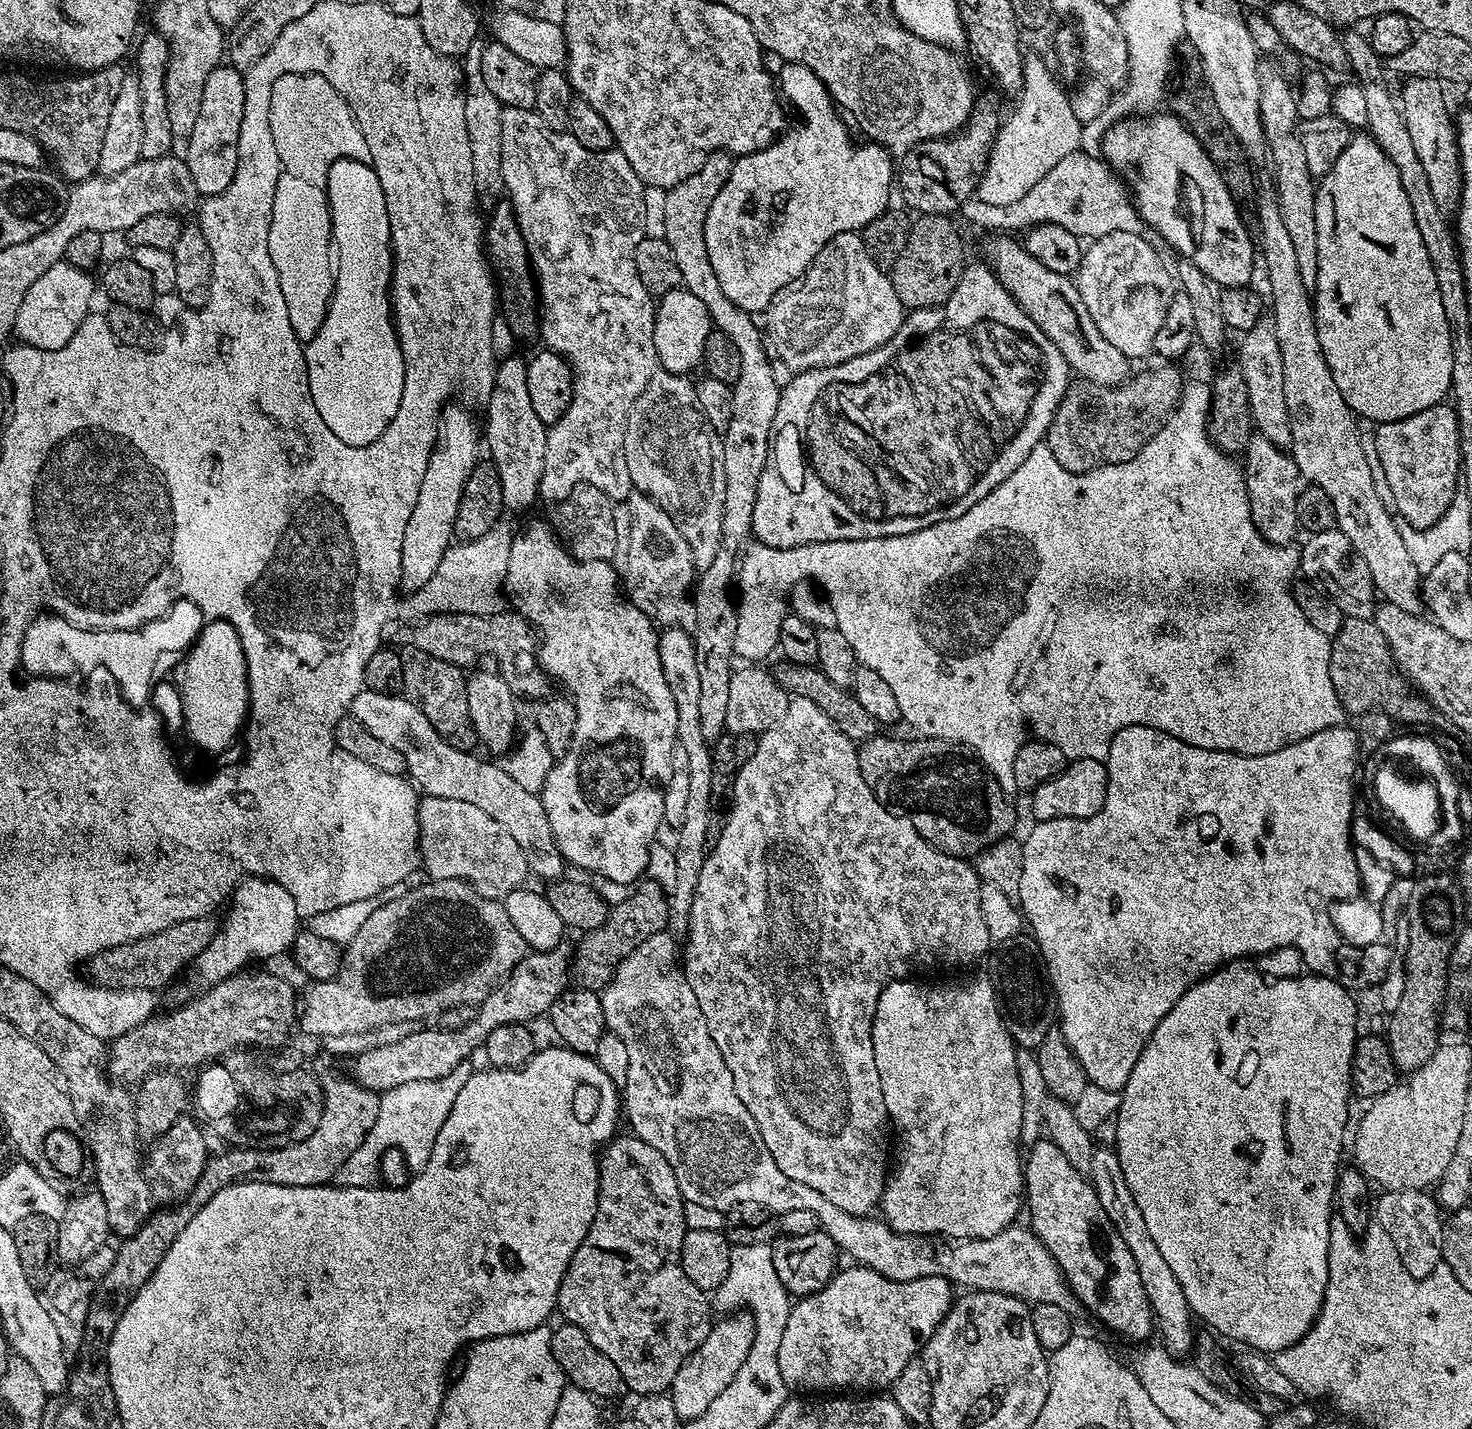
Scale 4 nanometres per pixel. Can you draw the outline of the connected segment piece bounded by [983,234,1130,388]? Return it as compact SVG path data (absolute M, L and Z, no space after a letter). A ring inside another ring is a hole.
M996 234L984 244L984 256L989 268L996 273L998 282L1002 282L1002 286L1006 286L1006 290L1012 295L1019 308L1026 313L1034 322L1034 326L1038 326L1038 330L1042 330L1042 334L1046 334L1046 338L1050 338L1056 344L1058 355L1066 358L1069 369L1073 373L1076 372L1081 381L1089 384L1096 384L1099 388L1114 388L1129 379L1128 372L1129 357L1122 354L1122 350L1106 342L1106 338L1102 338L1102 334L1098 330L1098 326L1094 326L1094 318L1090 318L1090 310L1086 310L1086 302L1082 302L1082 294L1076 288L1075 279L1071 275L1056 271L1055 268L1047 268L1042 266L1042 262L1038 262L1038 258L1034 258L1028 252L1027 247L1023 243L1020 244L1008 234Z

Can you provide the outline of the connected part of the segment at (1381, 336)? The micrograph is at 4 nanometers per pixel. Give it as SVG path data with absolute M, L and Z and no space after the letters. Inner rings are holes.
M1353 135L1352 141L1346 146L1346 150L1342 150L1338 162L1334 162L1334 166L1330 166L1328 173L1319 177L1318 180L1316 201L1314 202L1314 226L1318 226L1318 278L1314 289L1314 307L1316 309L1318 343L1322 345L1322 354L1334 374L1334 383L1337 384L1338 390L1346 398L1349 406L1352 407L1353 413L1359 414L1361 417L1364 415L1366 419L1372 420L1371 422L1376 424L1385 424L1402 418L1410 418L1410 414L1418 414L1418 410L1430 410L1430 406L1445 403L1452 386L1452 347L1450 346L1450 326L1446 326L1446 313L1442 311L1442 297L1438 294L1438 286L1432 283L1434 266L1430 266L1430 254L1426 254L1426 245L1422 243L1422 234L1418 231L1418 222L1414 222L1414 209L1410 206L1410 198L1406 198L1406 190L1402 190L1402 178L1398 178L1398 170L1394 166L1394 162L1390 162L1390 158L1386 158L1386 154L1376 145L1376 141L1372 139L1371 135L1363 135Z

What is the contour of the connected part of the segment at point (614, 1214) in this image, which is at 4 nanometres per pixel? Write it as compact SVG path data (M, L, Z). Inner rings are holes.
M620 1134L609 1140L599 1153L600 1181L594 1222L590 1222L590 1230L586 1238L582 1238L582 1246L578 1246L562 1278L556 1307L567 1323L578 1326L578 1330L582 1330L582 1334L594 1342L595 1349L601 1350L602 1354L618 1364L620 1347L616 1344L614 1329L622 1322L630 1332L634 1332L630 1336L636 1336L634 1342L638 1346L632 1350L632 1386L634 1394L641 1396L665 1393L671 1389L674 1377L686 1358L710 1334L714 1308L706 1293L694 1286L694 1282L686 1278L686 1270L682 1270L680 1251L686 1231L686 1201L670 1162L666 1162L666 1158L662 1158L654 1146L642 1142L634 1134L627 1135Z

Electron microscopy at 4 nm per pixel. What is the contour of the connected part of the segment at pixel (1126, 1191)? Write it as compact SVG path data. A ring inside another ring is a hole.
M1093 1147L1090 1179L1094 1194L1098 1194L1102 1202L1102 1210L1106 1210L1106 1218L1114 1222L1114 1230L1122 1234L1122 1242L1126 1242L1130 1254L1134 1254L1138 1275L1142 1278L1142 1290L1146 1290L1146 1298L1152 1307L1154 1328L1158 1336L1160 1332L1159 1343L1171 1356L1187 1357L1194 1347L1192 1308L1186 1302L1186 1294L1182 1294L1178 1278L1174 1278L1174 1270L1170 1270L1166 1258L1162 1258L1162 1253L1158 1251L1154 1238L1150 1238L1150 1230L1146 1230L1146 1218L1142 1218L1138 1202L1134 1202L1134 1194L1130 1194L1130 1186L1126 1186L1126 1174L1122 1174L1122 1162L1118 1162L1115 1147Z

